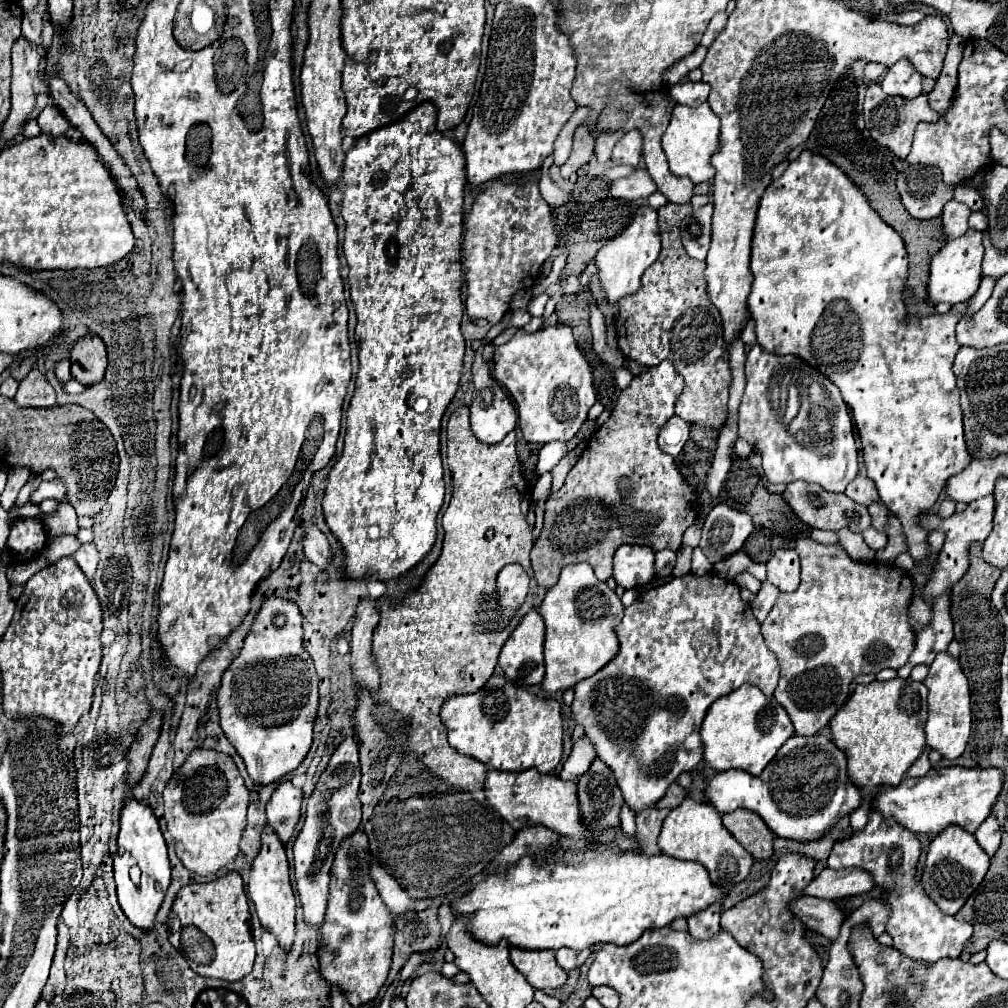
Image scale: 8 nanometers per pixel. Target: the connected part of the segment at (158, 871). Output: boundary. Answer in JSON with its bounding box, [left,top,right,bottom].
[115,798,171,930]

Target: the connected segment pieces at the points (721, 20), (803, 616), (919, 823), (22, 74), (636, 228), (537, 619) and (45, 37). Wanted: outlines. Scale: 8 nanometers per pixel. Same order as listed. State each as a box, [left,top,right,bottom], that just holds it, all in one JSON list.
[[700,11,728,48],[761,538,915,736],[873,768,1003,834],[3,36,41,138],[595,206,661,304],[499,610,545,686],[41,14,55,50]]

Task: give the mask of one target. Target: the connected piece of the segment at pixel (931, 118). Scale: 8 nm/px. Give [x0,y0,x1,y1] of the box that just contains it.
[865,82,939,160]

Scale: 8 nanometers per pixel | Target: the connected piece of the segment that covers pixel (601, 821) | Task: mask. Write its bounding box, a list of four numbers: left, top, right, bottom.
[577,758,623,832]

